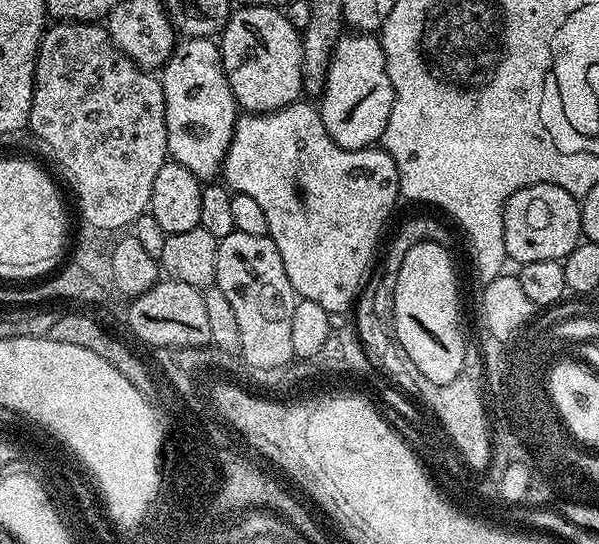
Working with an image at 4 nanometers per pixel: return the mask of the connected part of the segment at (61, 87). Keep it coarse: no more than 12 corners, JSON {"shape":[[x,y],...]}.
{"shape":[[103,24],[44,30],[27,128],[85,226],[127,230],[169,160],[160,77]]}

